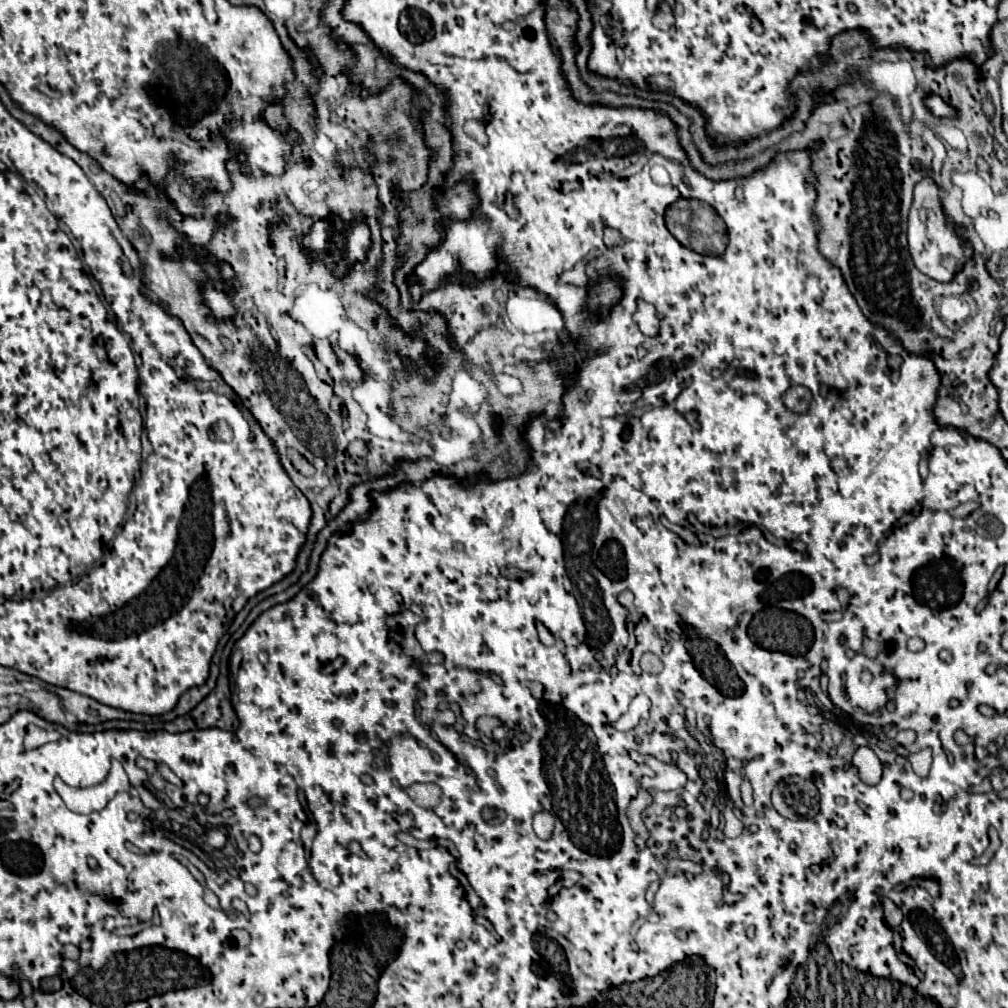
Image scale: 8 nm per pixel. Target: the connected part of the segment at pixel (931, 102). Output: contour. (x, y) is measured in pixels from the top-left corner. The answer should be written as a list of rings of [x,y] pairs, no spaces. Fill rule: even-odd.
[[[928,96],[926,104],[936,116],[956,116],[956,112],[940,96]]]

